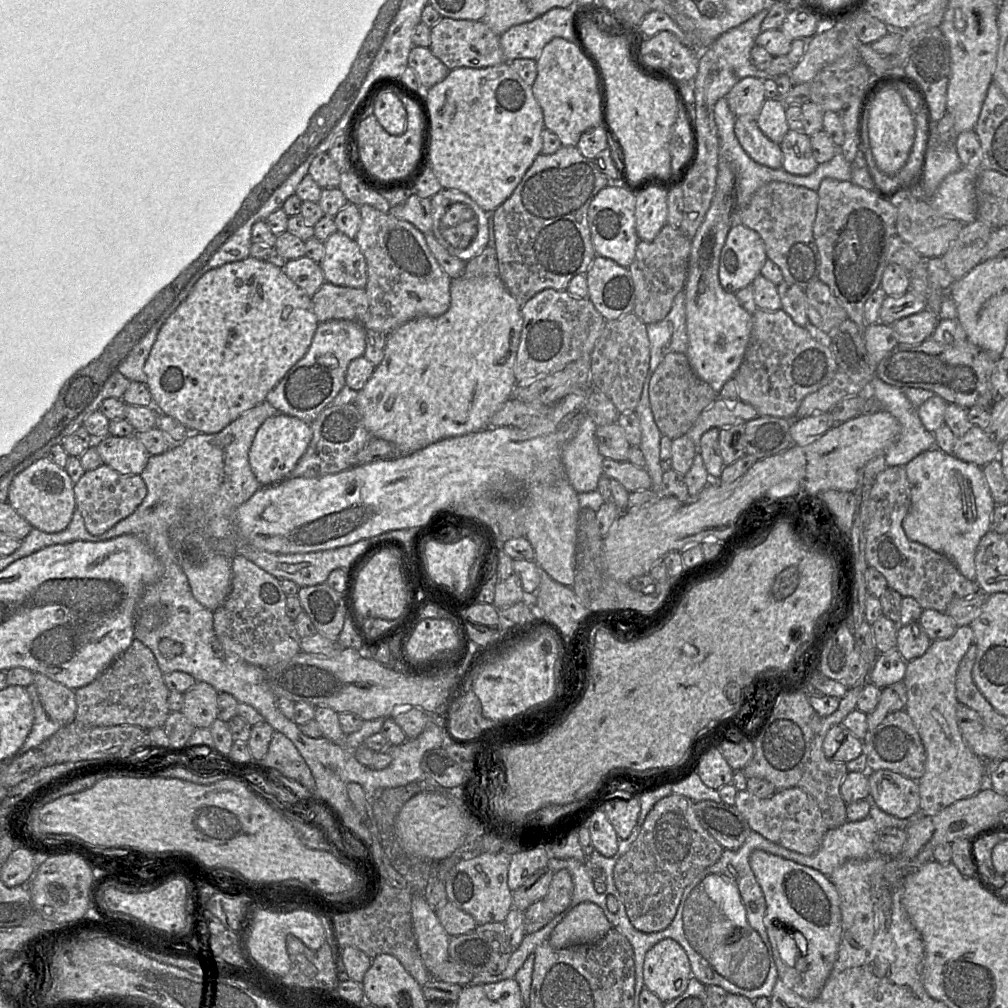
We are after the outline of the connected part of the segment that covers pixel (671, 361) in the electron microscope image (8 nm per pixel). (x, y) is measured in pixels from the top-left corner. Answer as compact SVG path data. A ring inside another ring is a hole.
M685 353L667 354L649 381L649 400L655 423L671 440L688 432L699 415L718 397L712 387L693 371Z

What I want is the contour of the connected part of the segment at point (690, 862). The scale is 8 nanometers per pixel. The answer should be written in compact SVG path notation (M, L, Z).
M674 793L659 800L646 816L636 840L614 867L614 882L624 900L628 918L631 924L642 932L659 932L666 929L676 916L685 888L715 864L724 851L699 823L694 803L686 796Z

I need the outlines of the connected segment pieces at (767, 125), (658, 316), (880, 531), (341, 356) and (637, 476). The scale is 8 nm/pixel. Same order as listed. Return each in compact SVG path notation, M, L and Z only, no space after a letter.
M766 99L757 116L757 124L771 141L780 144L789 130L785 105L779 99Z
M666 223L652 241L639 240L633 262L628 267L631 274L635 306L633 313L645 324L664 319L671 310L677 293L684 289L689 265L691 241L679 228Z
M905 466L886 467L876 476L868 498L864 530L868 566L884 576L889 588L902 597L912 597L923 610L944 613L952 600L982 593L977 583L965 578L945 555L907 538L902 523L909 509L910 486Z
M330 320L319 323L306 354L267 394L265 401L279 412L311 424L344 387L349 363L355 358L364 356L365 347L364 325L349 320Z
M604 458L603 475L621 483L629 493L651 489L652 481L645 467L637 467L631 462Z

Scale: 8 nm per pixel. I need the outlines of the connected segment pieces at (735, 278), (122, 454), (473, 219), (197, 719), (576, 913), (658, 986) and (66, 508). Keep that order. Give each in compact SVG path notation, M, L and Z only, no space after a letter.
M736 222L730 229L721 250L719 281L723 289L736 293L751 285L768 259L760 235Z
M135 434L125 437L108 435L94 444L103 463L124 475L140 475L150 456Z
M442 189L430 198L432 207L432 233L449 254L464 262L481 254L488 245L488 220L492 212L485 212L467 194L451 189Z
M197 681L184 694L181 712L196 728L209 728L217 719L218 694L210 684Z
M582 902L556 925L548 943L555 949L592 944L601 940L612 927L601 907L592 902Z
M665 938L646 953L643 968L644 987L663 1003L681 996L692 976L687 953L676 940Z
M45 457L15 476L7 502L33 528L47 533L60 532L69 525L76 509L74 483L65 468Z

